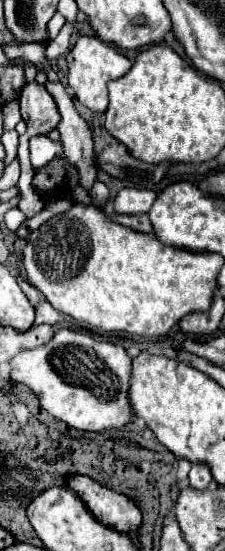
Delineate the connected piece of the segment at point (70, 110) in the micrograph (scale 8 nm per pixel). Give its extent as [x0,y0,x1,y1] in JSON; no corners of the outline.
[45,82,97,190]

